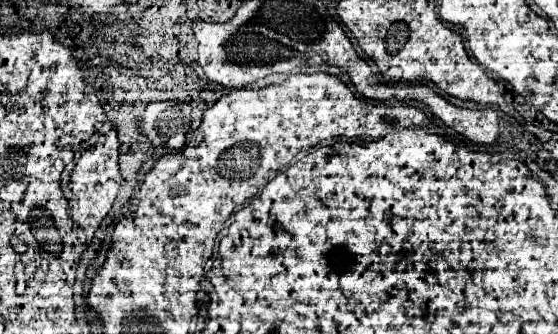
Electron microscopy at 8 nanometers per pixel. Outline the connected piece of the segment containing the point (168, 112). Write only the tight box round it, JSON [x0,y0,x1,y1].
[142,101,190,149]

